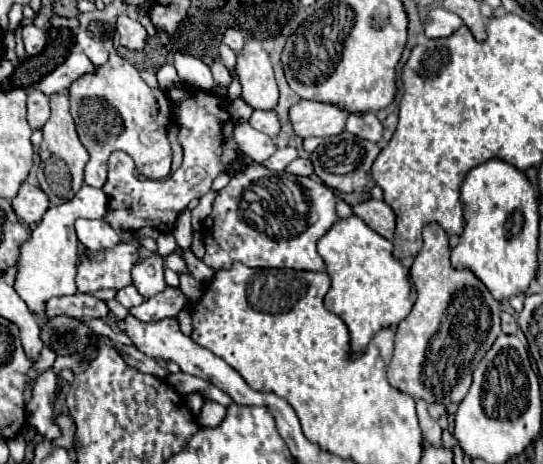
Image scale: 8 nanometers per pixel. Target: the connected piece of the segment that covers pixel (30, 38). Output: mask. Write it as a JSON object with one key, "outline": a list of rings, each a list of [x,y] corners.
{"outline":[[[32,24],[24,26],[22,40],[24,40],[24,46],[26,46],[26,56],[36,56],[46,46],[46,34],[40,28],[32,26]]]}

